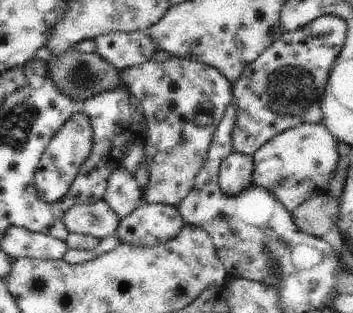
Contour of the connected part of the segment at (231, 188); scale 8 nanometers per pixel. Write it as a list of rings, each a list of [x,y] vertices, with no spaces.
[[[232,152],[219,167],[220,189],[229,196],[242,193],[253,184],[254,162],[252,156]]]

